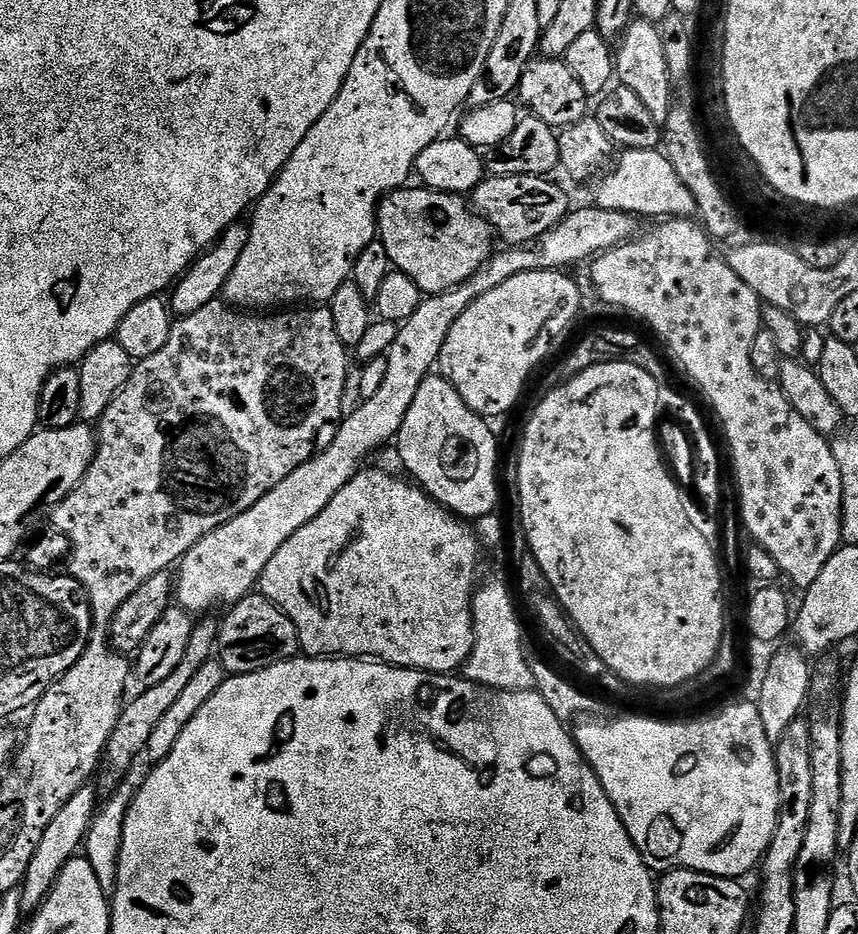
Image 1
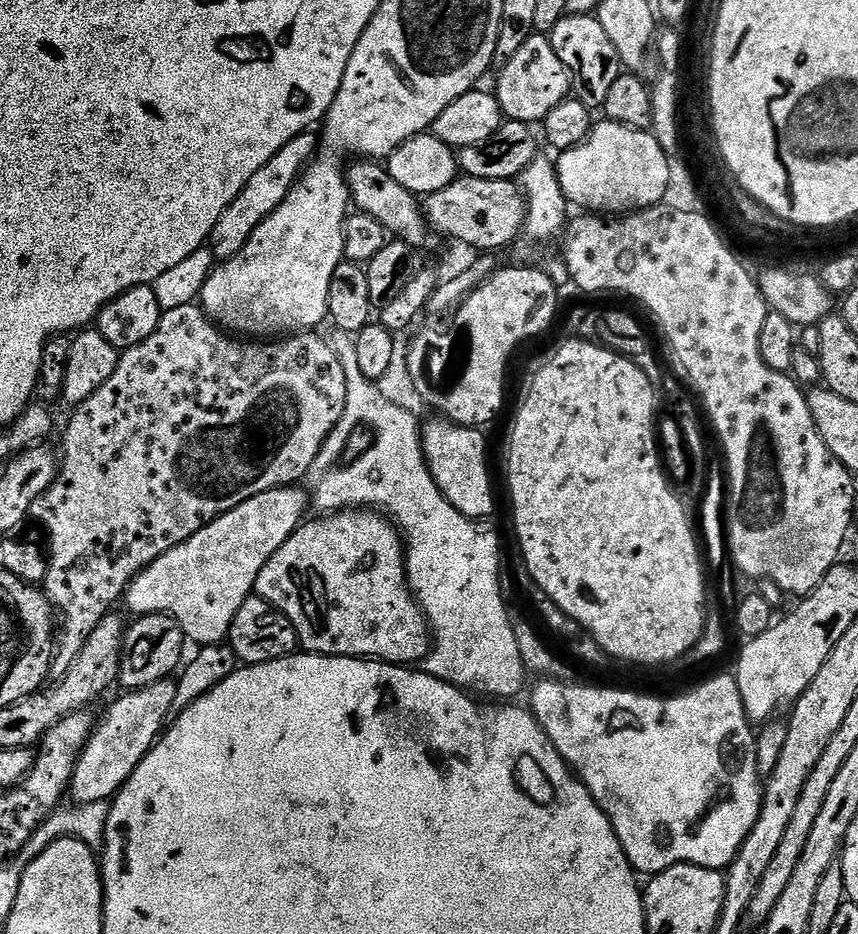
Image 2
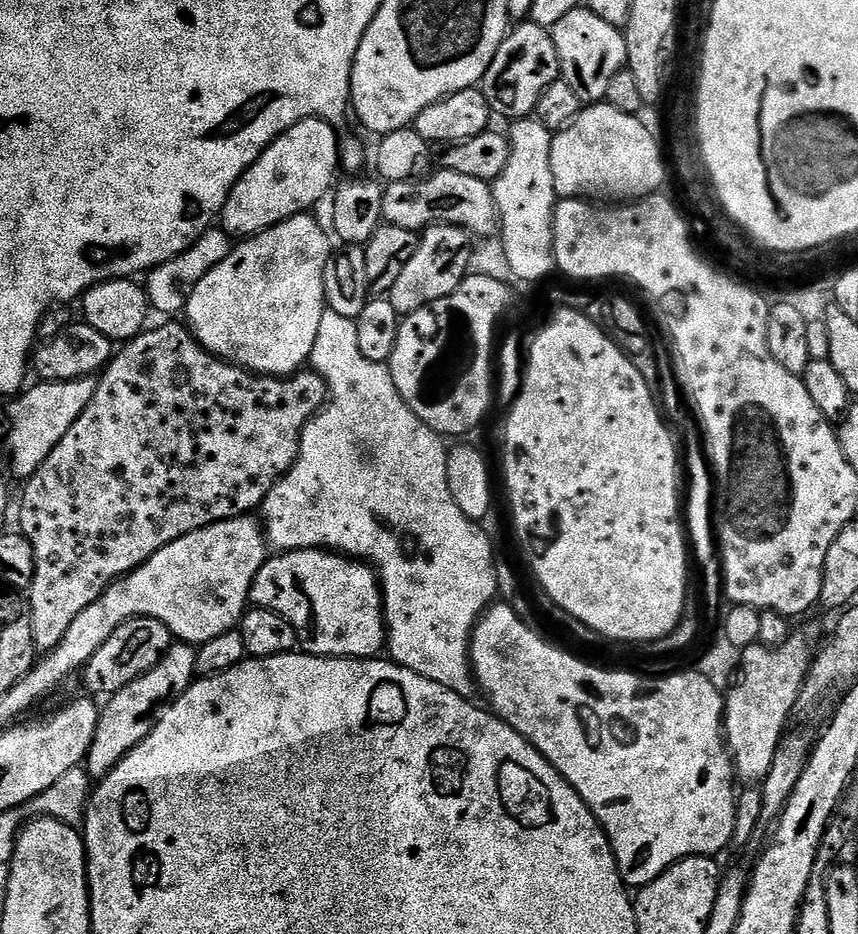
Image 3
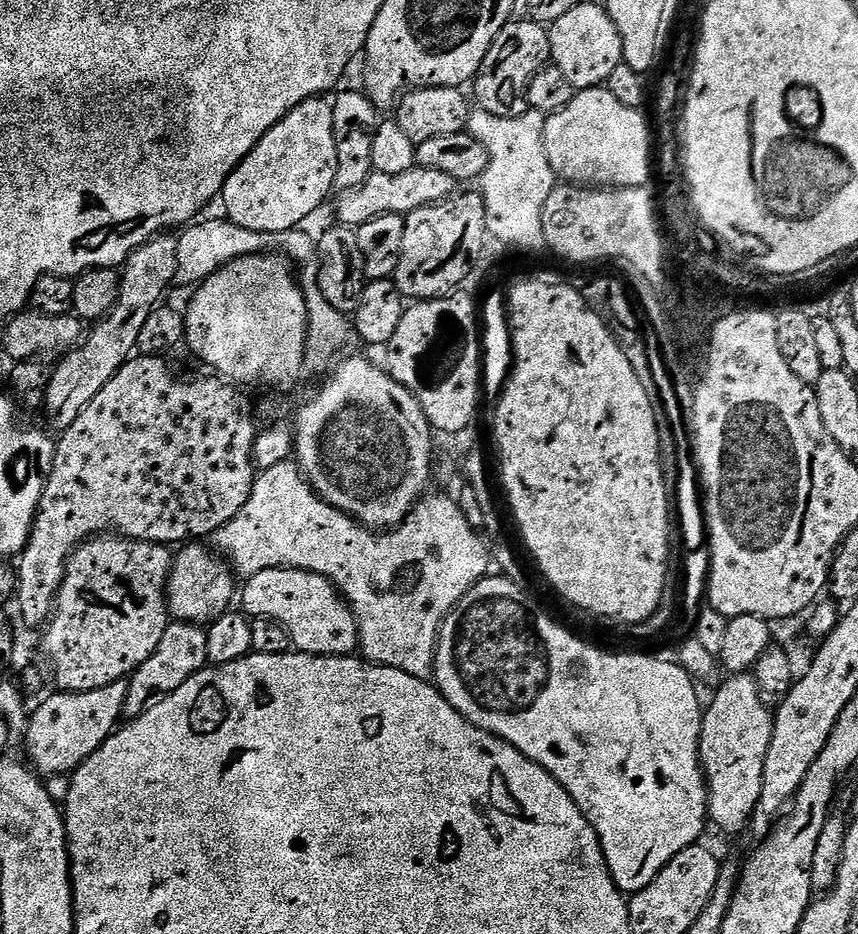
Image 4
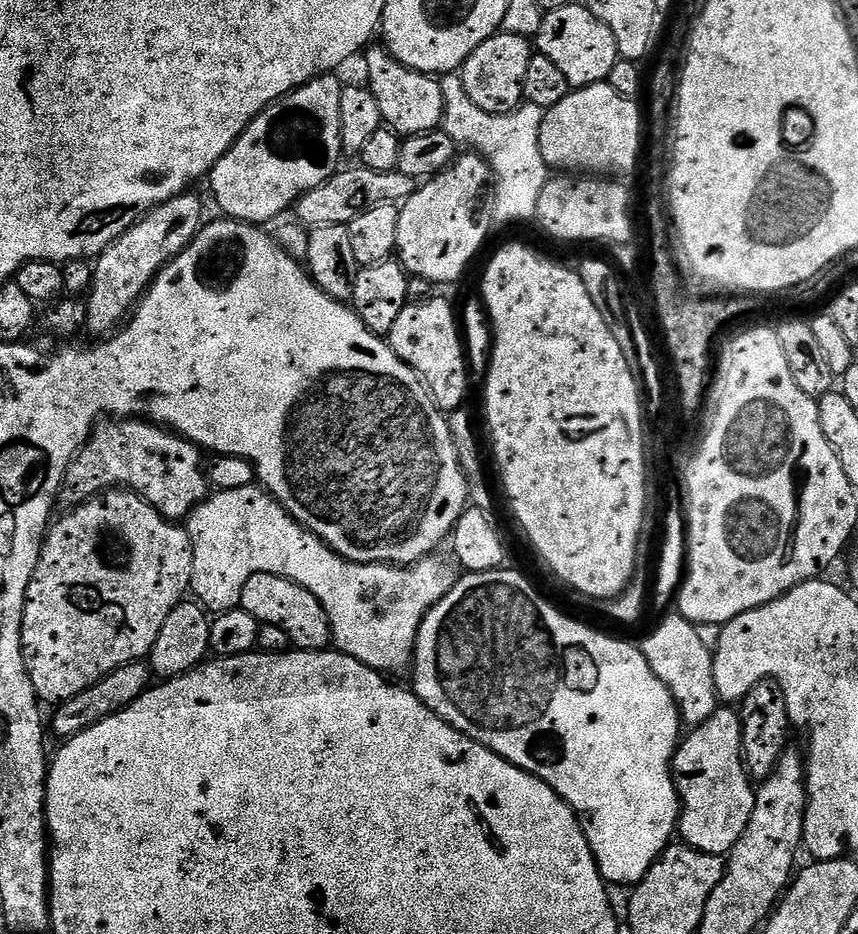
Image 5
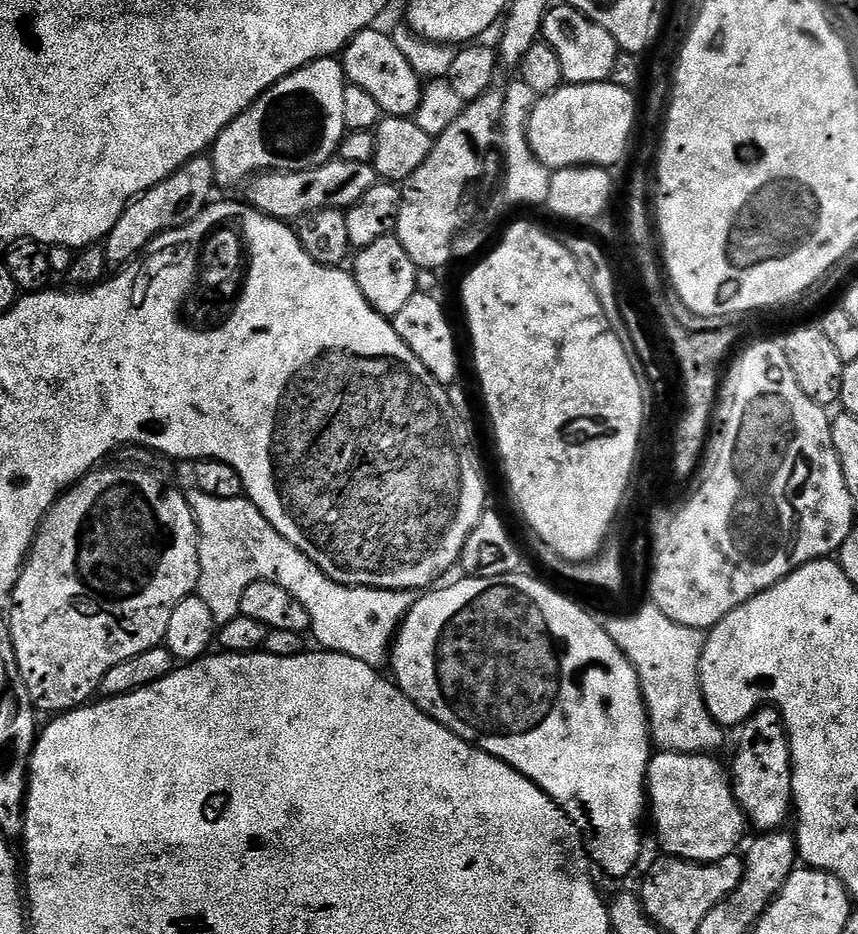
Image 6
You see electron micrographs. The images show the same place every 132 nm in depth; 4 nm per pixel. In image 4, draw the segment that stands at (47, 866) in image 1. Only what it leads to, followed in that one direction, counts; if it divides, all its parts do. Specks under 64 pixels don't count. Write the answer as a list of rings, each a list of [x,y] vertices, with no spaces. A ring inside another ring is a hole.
[[[176,620],[166,626],[166,634],[162,634],[162,642],[158,642],[158,650],[142,662],[128,680],[128,693],[124,703],[124,716],[135,718],[141,716],[149,706],[169,696],[182,682],[186,682],[196,672],[201,672],[208,664],[206,650],[207,631],[201,625],[187,624],[185,620]]]

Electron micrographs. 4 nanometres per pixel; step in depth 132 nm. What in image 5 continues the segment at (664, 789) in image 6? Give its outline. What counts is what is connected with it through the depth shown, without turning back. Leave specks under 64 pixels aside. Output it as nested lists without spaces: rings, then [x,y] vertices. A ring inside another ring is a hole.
[[[720,706],[708,721],[695,725],[689,732],[692,733],[690,733],[689,736],[687,733],[687,735],[681,739],[680,747],[676,749],[676,757],[672,760],[672,776],[676,779],[676,788],[680,791],[680,803],[682,805],[678,825],[678,836],[689,848],[693,848],[699,852],[705,852],[706,854],[727,857],[728,853],[732,851],[732,847],[738,842],[738,838],[742,838],[742,834],[750,822],[750,814],[754,814],[754,802],[756,801],[754,781],[752,777],[748,775],[748,769],[744,767],[744,725],[741,724],[740,713],[735,707]]]

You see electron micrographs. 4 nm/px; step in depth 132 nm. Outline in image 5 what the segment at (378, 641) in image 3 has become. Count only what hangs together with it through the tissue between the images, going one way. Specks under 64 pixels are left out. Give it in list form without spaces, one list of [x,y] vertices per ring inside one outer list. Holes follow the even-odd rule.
[[[254,574],[254,578],[250,578],[246,586],[242,586],[240,607],[261,624],[279,626],[280,629],[286,630],[297,649],[315,652],[327,649],[332,644],[332,626],[326,616],[326,610],[322,608],[322,602],[318,602],[318,598],[310,594],[310,590],[286,578],[274,574]]]

